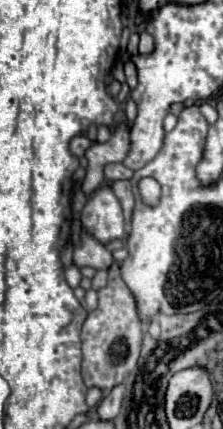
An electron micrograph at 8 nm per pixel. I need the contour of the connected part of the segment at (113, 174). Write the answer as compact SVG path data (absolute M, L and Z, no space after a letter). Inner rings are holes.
M114 162L114 164L104 166L104 176L106 176L106 180L112 180L112 182L114 180L128 180L128 178L132 178L132 170L120 162Z

